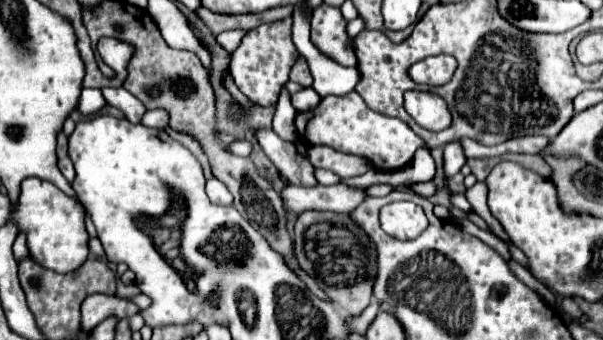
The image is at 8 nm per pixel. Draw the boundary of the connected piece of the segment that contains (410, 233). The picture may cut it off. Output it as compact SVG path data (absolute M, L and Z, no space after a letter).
M398 201L380 209L380 225L390 237L408 241L416 239L428 227L428 219L416 203Z

